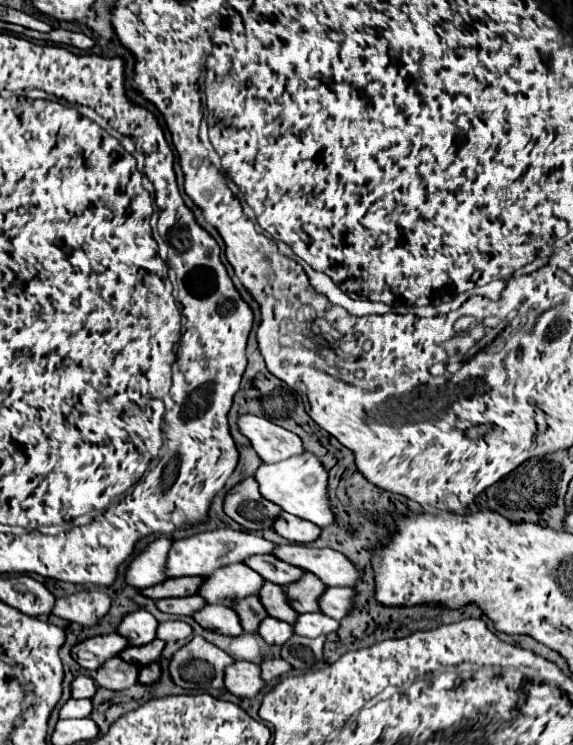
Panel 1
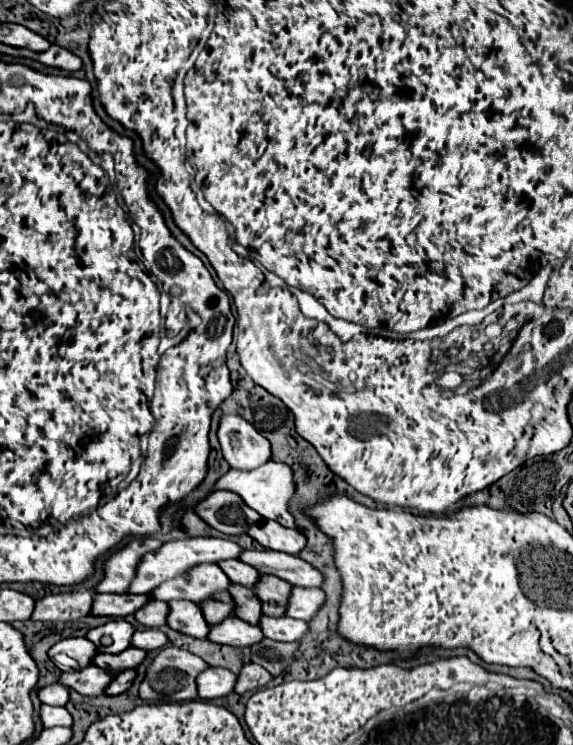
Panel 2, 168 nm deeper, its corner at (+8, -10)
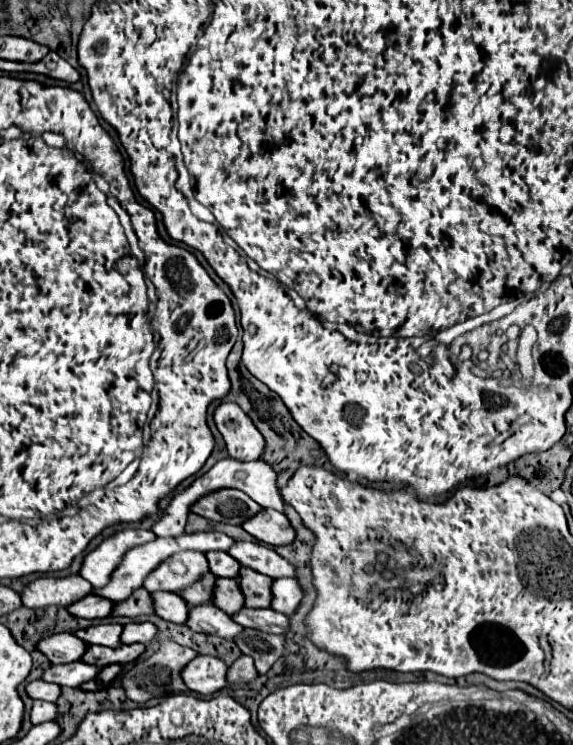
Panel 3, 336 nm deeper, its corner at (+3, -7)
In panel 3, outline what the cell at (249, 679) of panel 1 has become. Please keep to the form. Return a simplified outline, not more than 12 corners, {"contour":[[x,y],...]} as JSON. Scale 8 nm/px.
{"contour":[[197,655],[181,677],[193,693],[213,695],[227,685],[227,665]]}

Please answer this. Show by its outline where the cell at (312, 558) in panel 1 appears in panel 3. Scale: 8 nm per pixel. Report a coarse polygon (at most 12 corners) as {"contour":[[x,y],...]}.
{"contour":[[235,541],[227,551],[243,567],[271,579],[295,567],[271,547]]}

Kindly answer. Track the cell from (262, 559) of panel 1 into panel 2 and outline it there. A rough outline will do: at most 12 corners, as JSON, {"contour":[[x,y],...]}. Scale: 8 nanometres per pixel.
{"contour":[[240,560],[220,562],[234,584],[254,588],[260,572]]}

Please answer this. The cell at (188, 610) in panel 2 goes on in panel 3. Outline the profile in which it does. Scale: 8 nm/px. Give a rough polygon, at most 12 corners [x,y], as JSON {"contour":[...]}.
{"contour":[[153,593],[155,615],[185,623],[187,603],[179,595]]}

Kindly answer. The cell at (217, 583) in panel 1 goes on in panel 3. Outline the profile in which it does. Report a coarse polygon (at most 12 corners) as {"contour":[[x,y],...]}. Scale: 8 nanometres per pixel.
{"contour":[[179,551],[145,577],[143,587],[179,591],[207,573],[201,551]]}

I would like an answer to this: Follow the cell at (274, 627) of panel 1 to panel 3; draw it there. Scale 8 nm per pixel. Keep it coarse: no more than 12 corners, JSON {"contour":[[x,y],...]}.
{"contour":[[211,603],[189,607],[187,627],[233,639],[241,627]]}

